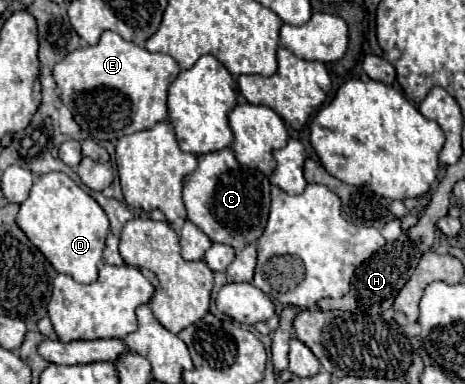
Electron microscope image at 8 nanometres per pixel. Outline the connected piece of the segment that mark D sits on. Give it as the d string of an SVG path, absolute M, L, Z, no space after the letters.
M50 172L40 176L38 182L34 182L28 200L20 204L16 224L48 258L48 262L52 262L56 272L68 274L82 284L92 284L98 278L98 264L102 260L110 222L100 204L90 194L86 194L68 174Z

